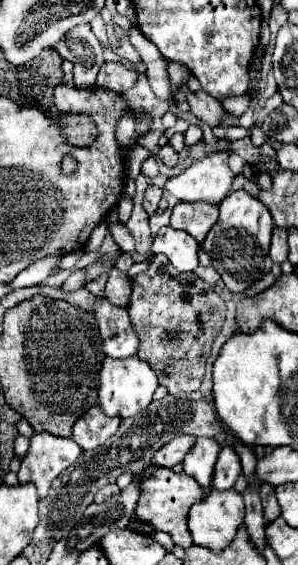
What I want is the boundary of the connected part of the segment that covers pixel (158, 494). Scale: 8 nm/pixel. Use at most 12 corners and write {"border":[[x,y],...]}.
{"border":[[186,473],[140,475],[136,517],[188,549],[188,511],[204,489]]}

